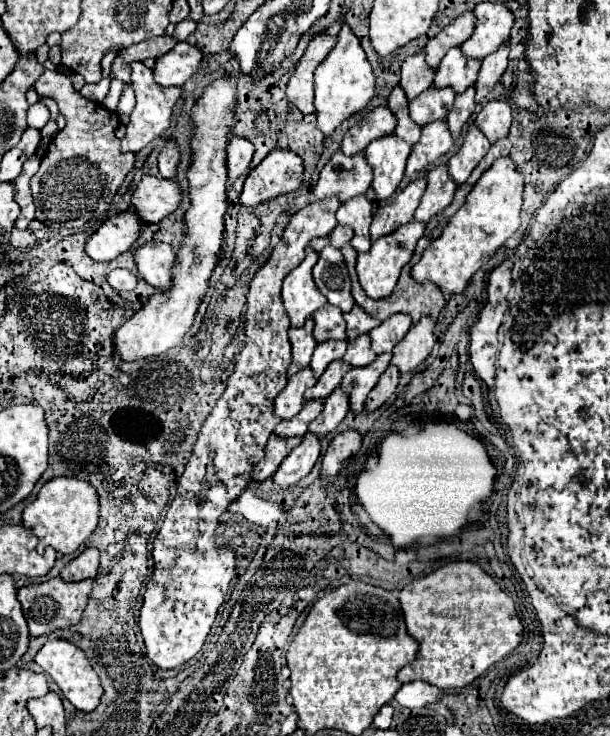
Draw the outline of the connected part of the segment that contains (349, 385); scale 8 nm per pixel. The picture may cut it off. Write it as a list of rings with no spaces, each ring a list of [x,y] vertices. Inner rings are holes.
[[[381,354],[381,356],[377,356],[377,360],[373,364],[363,366],[363,368],[351,368],[345,374],[345,378],[341,382],[341,390],[345,390],[353,414],[363,412],[365,398],[369,396],[369,392],[373,390],[373,386],[379,380],[379,376],[389,366],[389,360],[391,360],[391,354]]]

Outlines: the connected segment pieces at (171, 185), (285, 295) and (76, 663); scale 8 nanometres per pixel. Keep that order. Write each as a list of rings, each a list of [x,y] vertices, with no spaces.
[[[143,176],[131,198],[133,210],[143,222],[161,222],[181,204],[181,184],[177,180]]]
[[[307,246],[305,260],[283,280],[281,298],[283,298],[283,306],[289,316],[291,328],[301,328],[313,312],[317,312],[321,306],[327,304],[325,296],[317,290],[311,276],[311,270],[317,258],[319,254]]]
[[[55,638],[55,640],[49,640],[41,646],[41,650],[35,654],[35,664],[41,666],[41,670],[45,674],[49,674],[55,684],[61,688],[61,692],[65,694],[65,698],[77,708],[77,710],[83,710],[83,712],[91,712],[97,708],[99,704],[99,698],[103,694],[103,688],[101,688],[101,682],[95,674],[95,670],[89,666],[89,660],[85,658],[83,650],[77,648],[75,644],[71,644],[69,640],[61,640],[61,638]]]

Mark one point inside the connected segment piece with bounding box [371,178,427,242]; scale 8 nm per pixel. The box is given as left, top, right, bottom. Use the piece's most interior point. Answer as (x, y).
(395, 214)

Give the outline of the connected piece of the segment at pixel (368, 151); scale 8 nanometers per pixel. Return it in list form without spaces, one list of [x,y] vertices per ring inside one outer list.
[[[395,136],[377,138],[365,148],[365,158],[373,168],[371,188],[377,200],[381,202],[389,200],[397,192],[403,180],[409,152],[411,152],[411,146]]]

